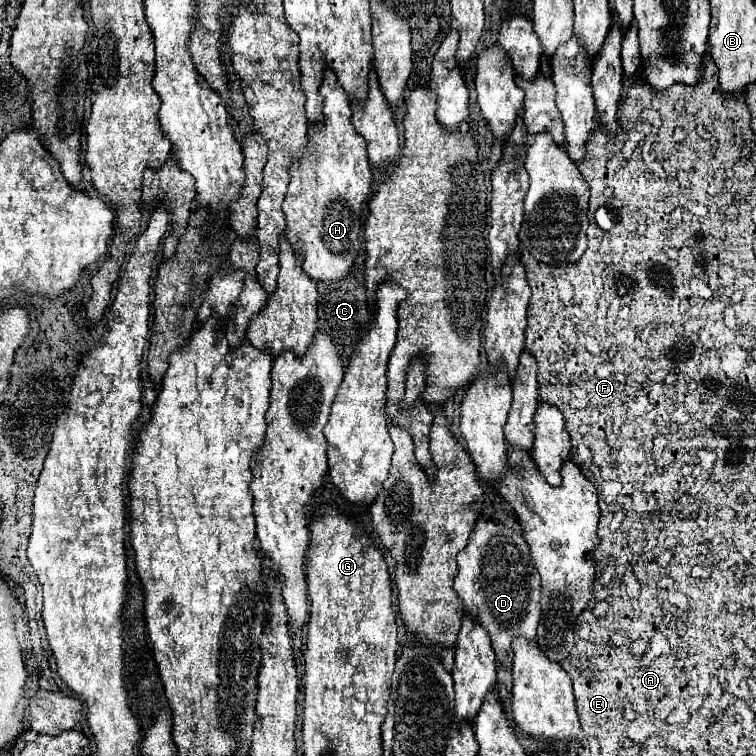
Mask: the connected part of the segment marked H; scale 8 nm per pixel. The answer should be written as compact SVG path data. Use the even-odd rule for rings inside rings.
M328 71L322 83L324 127L308 127L304 157L292 167L288 195L282 211L286 215L286 241L302 257L302 269L316 283L344 279L360 253L362 211L372 193L372 169L366 153L366 141L352 127L352 105L338 85L336 75Z

